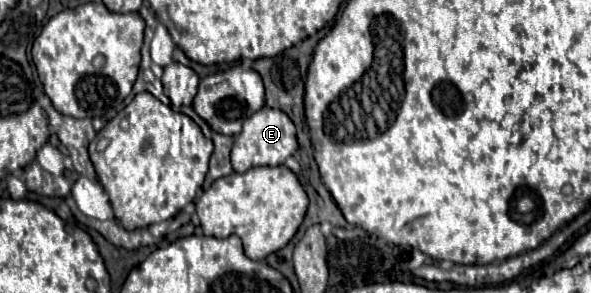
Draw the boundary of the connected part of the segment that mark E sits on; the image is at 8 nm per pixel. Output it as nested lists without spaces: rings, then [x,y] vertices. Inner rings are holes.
[[[263,105],[257,113],[253,113],[243,121],[243,131],[233,141],[231,165],[237,173],[245,173],[247,169],[259,167],[259,165],[269,165],[269,167],[283,165],[297,151],[297,147],[299,143],[295,137],[295,125],[287,117],[287,113],[283,113],[281,109]]]

